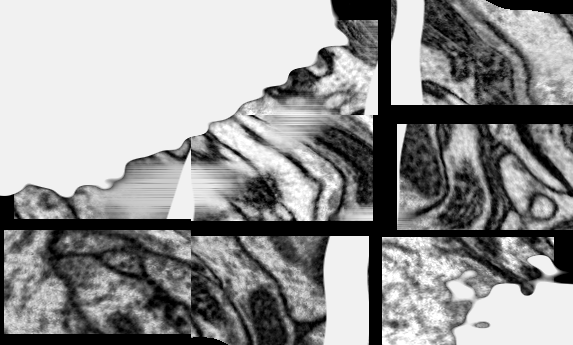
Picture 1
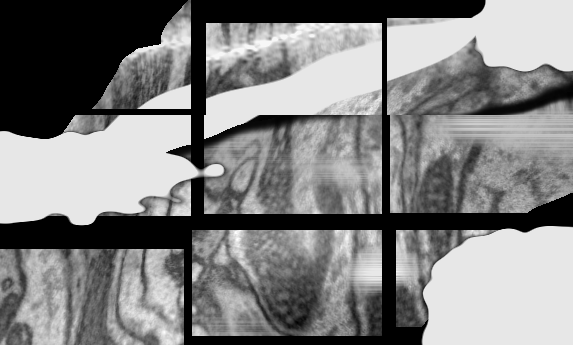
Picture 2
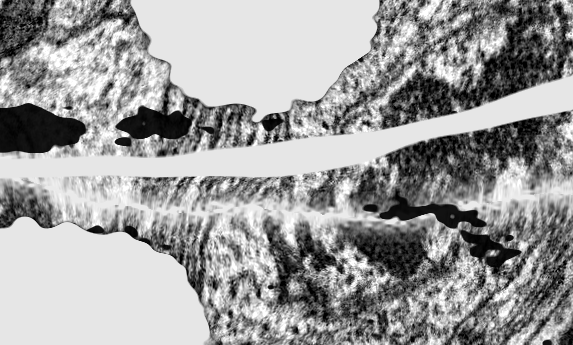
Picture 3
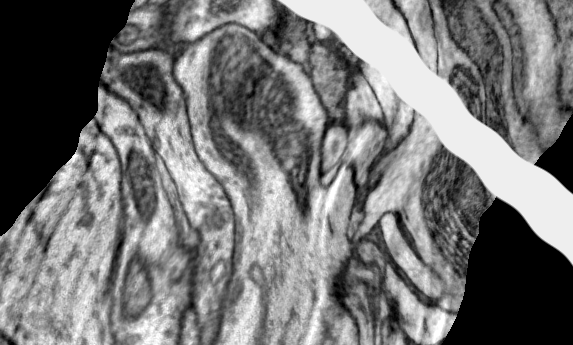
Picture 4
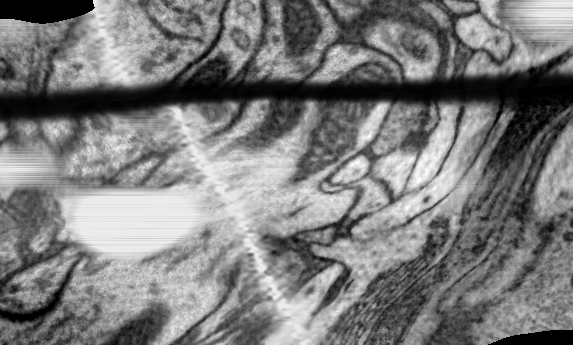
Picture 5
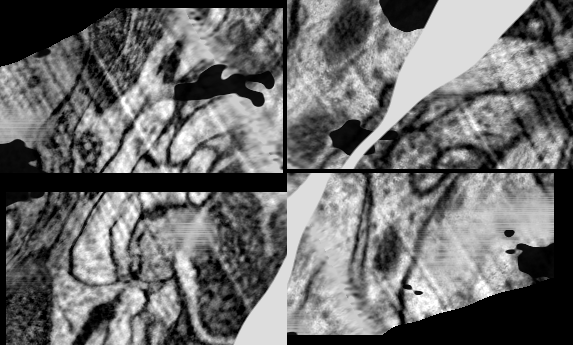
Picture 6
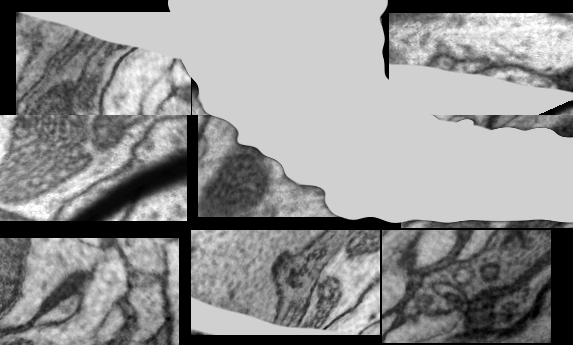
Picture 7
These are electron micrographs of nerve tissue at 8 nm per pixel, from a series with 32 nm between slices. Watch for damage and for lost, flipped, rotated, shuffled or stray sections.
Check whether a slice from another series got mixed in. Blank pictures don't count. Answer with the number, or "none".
3

